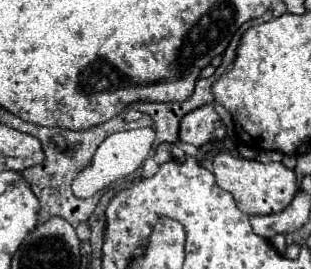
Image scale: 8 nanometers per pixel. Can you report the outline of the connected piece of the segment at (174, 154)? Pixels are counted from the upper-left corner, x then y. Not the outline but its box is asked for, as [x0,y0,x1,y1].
[153,144,185,164]

